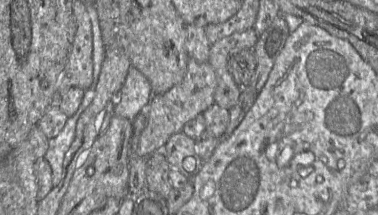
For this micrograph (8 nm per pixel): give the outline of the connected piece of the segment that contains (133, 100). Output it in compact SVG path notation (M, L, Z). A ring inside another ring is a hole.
M131 66L115 99L115 115L132 122L139 113L146 110L152 97L149 80L137 68Z

